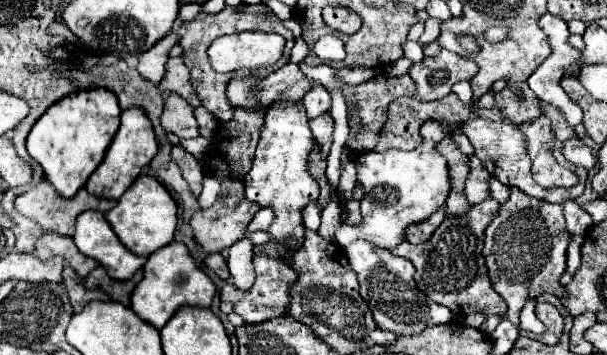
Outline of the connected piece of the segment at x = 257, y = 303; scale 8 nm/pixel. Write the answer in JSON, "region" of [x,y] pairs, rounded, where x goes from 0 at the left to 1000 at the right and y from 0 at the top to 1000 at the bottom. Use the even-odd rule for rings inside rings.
{"region":[[[418,721],[418,761],[422,761],[422,789],[412,817],[392,817],[382,800],[372,800],[366,811],[366,845],[386,851],[389,868],[386,879],[395,885],[409,913],[415,907],[435,907],[445,896],[458,896],[471,885],[474,868],[474,800],[484,794],[488,772],[474,749],[474,738],[465,738],[465,727],[438,727],[438,721]]]}

